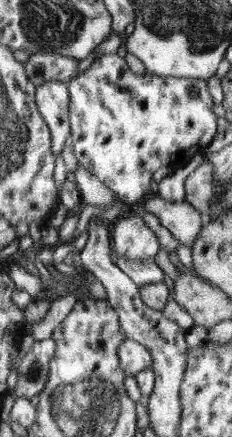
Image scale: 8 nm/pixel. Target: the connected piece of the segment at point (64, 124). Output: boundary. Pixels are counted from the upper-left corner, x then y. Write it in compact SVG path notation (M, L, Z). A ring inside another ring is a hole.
M59 80L45 82L35 92L40 114L51 129L51 149L56 157L62 156L64 144L71 136L69 100L69 85Z

